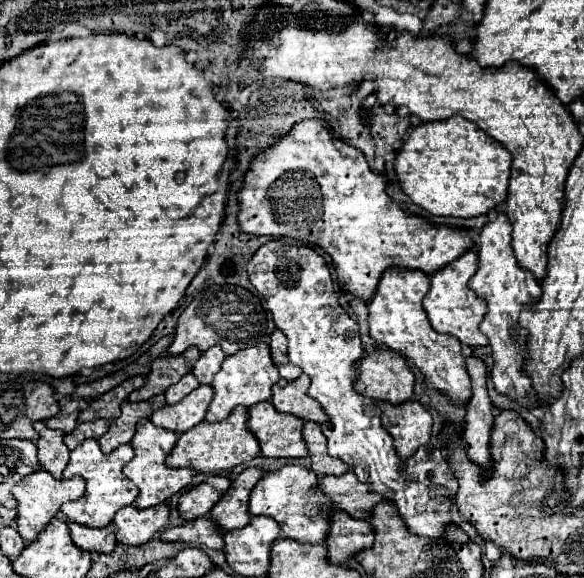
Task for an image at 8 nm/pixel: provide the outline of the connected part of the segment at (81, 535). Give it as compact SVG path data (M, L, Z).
M68 523L70 533L72 533L72 541L76 543L76 547L84 549L84 551L96 551L96 553L112 553L116 547L116 533L112 523L104 529L90 529L78 523Z

